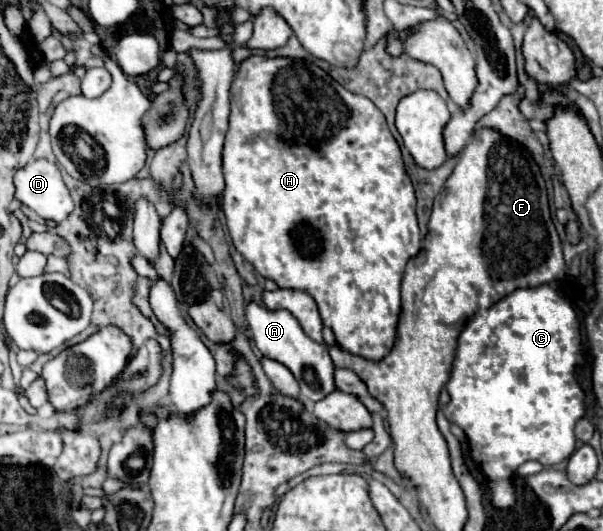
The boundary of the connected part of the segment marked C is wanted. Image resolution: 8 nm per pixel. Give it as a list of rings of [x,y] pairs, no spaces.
[[[540,285],[536,289],[520,289],[514,291],[512,295],[504,297],[502,301],[494,303],[490,309],[478,313],[476,317],[472,317],[466,325],[466,329],[460,333],[458,339],[458,347],[456,347],[456,355],[454,355],[454,363],[452,363],[452,371],[450,371],[450,379],[446,383],[446,391],[450,393],[450,403],[442,409],[444,417],[450,423],[456,423],[458,427],[464,429],[468,443],[470,443],[470,451],[472,451],[472,459],[476,463],[480,463],[484,475],[492,481],[490,483],[490,491],[492,491],[492,503],[498,509],[508,509],[514,505],[514,489],[510,483],[510,477],[516,473],[518,465],[526,463],[526,461],[540,461],[542,465],[558,465],[560,461],[568,459],[574,449],[576,449],[576,437],[574,437],[574,425],[578,419],[584,417],[584,391],[576,379],[576,367],[586,363],[586,347],[582,343],[582,335],[580,335],[580,321],[576,317],[576,311],[572,309],[572,305],[560,297],[550,285]]]

